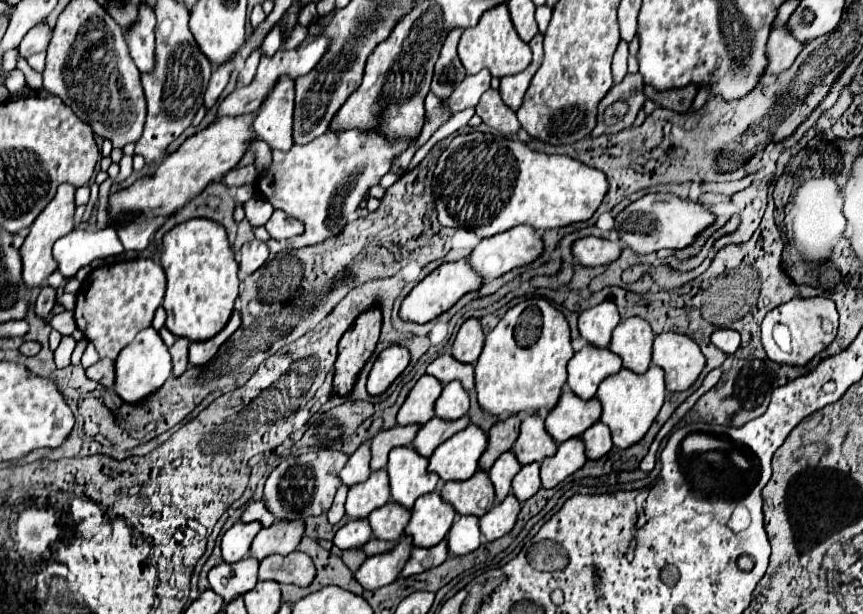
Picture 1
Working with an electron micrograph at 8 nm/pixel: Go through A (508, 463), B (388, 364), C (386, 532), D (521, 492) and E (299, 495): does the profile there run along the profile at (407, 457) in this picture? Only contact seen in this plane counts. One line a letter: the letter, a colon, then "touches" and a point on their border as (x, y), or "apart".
A: apart
B: apart
C: touches (400, 504)
D: apart
E: apart

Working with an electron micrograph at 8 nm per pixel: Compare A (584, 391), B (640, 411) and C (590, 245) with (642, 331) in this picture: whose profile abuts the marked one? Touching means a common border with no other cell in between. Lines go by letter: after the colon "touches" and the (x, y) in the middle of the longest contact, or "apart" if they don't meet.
A: touches (616, 354)
B: touches (635, 371)
C: apart

